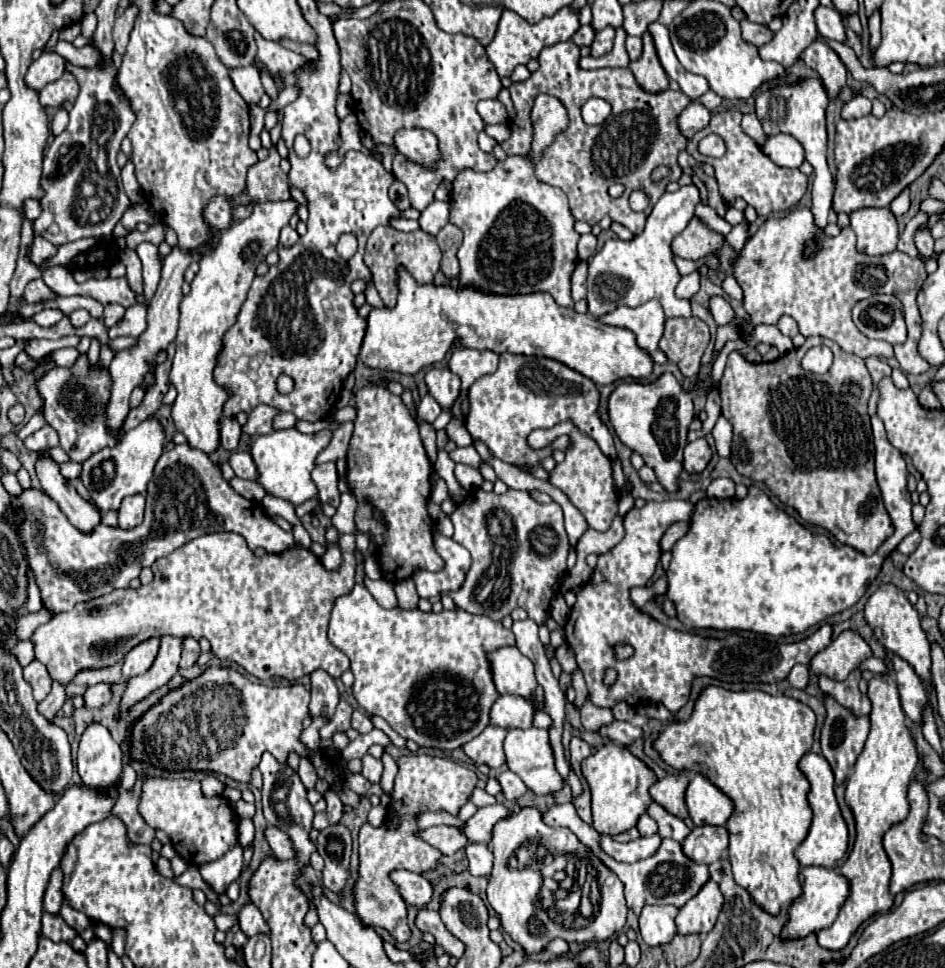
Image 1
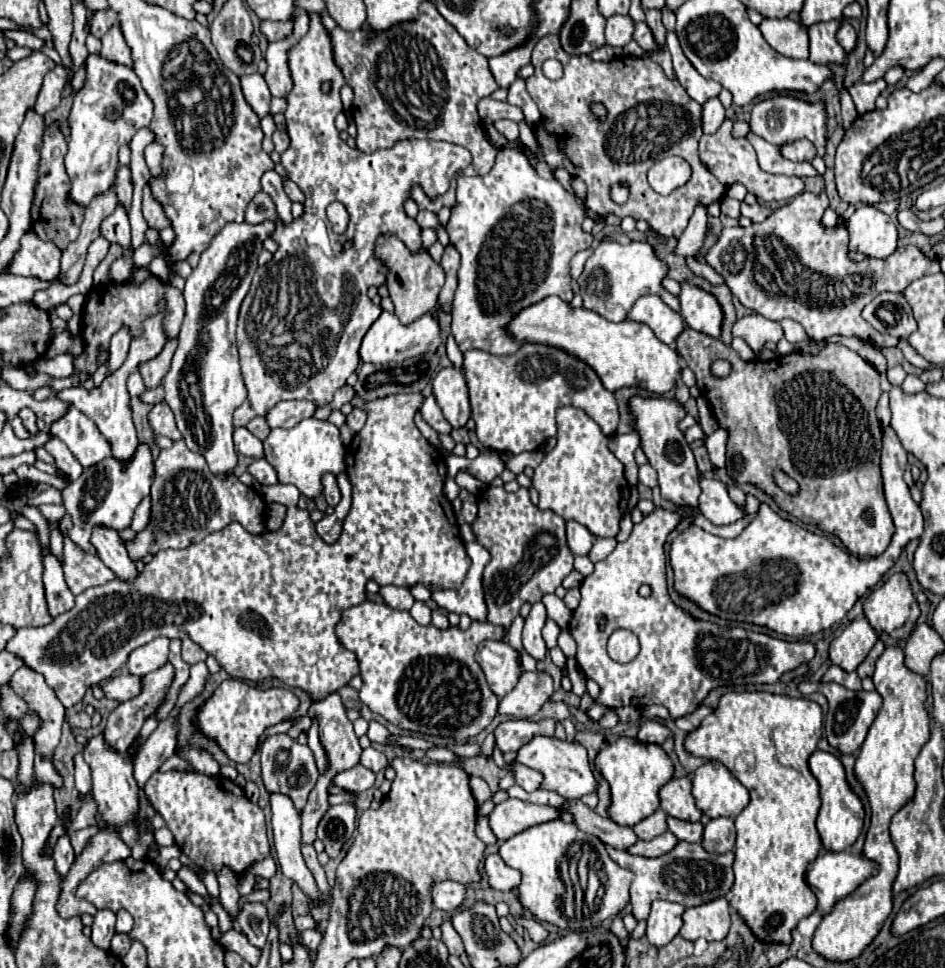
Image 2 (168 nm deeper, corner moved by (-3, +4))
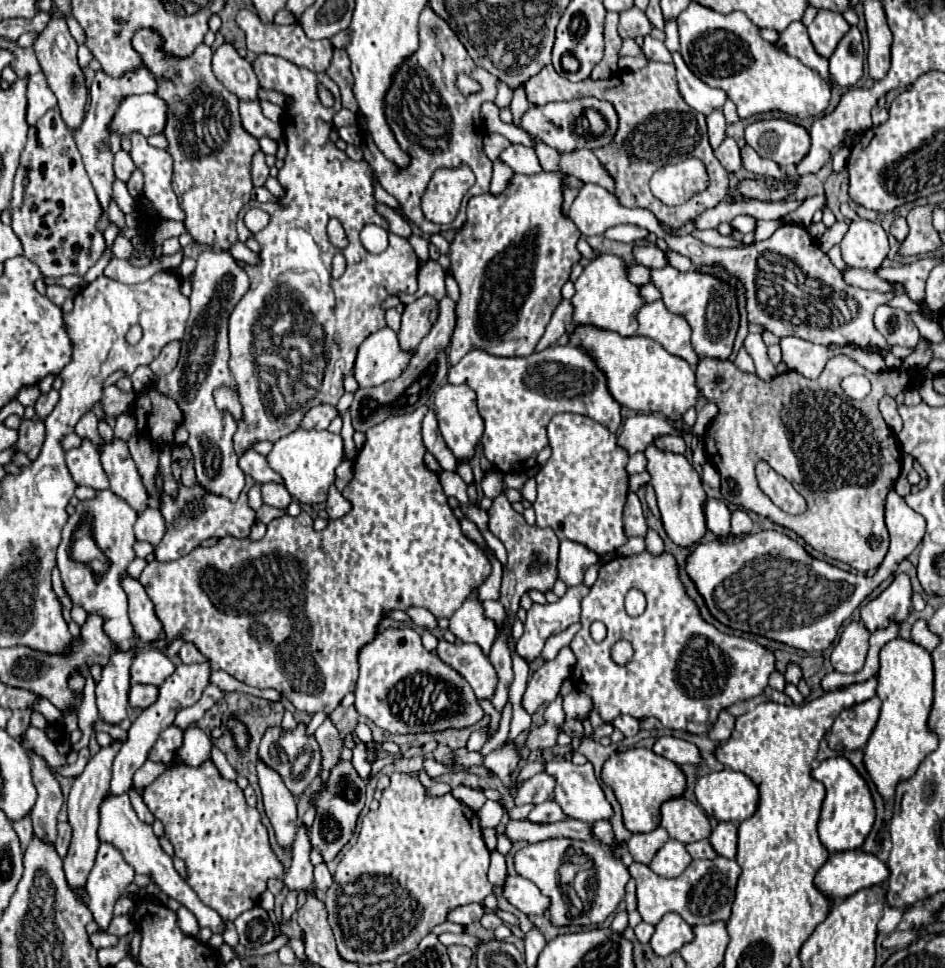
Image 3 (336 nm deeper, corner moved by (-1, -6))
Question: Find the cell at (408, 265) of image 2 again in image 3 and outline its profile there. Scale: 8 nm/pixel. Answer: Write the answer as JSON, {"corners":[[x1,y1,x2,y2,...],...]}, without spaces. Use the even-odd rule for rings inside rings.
{"corners":[[424,296,406,306,402,314,402,328,398,332,398,342,404,352,414,352,422,338,430,332,432,322,428,318,430,310,438,308,438,302,430,296]]}

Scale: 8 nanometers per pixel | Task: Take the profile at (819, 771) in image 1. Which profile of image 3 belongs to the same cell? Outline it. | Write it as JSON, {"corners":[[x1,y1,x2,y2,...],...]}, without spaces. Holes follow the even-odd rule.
{"corners":[[842,756,822,760,812,770,812,778,816,778,818,782,822,782,826,786,826,798,824,798,824,806,822,806,822,814,820,814,820,822,818,822,818,832,820,832,822,844,830,852,844,852,844,850,860,848,864,844,866,836,870,834,870,830,874,826,874,818,876,818,874,798,870,794,866,780,852,766,852,762]]}

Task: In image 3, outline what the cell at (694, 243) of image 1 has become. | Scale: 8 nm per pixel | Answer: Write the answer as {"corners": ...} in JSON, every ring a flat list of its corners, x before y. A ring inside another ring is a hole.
{"corners":[[648,62,646,68,638,72,618,72,616,76,608,80,586,80,586,82,570,82,554,72,552,66,546,66,540,74,530,78,526,86,526,96,532,104,544,106,548,102,564,102,584,96,596,96,602,100,608,100,614,104,620,126,614,142,610,146,594,150,602,166,608,170,608,174,616,180,616,198,620,204,628,208,646,208,650,210,662,224,670,228,680,228,684,222,694,220,698,214,702,214,708,208,714,208,722,198,726,198,728,190,728,172,724,166,716,160,706,134,706,118,704,114,698,114,696,110,690,110,686,106,682,94,678,92,676,82,676,68,674,64,662,64,662,62],[688,158,698,158,708,172,710,184,704,192,692,196,680,206,666,206,650,192,650,178,652,172,656,172,660,166,666,164,678,164]]}

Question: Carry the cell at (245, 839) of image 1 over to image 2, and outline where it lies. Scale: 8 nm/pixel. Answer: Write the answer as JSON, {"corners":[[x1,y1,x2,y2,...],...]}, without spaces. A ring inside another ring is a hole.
{"corners":[[268,856,268,858,262,858,262,860,256,860,250,868,248,868,250,874,254,876,264,876,264,878,272,878,274,872,276,872,276,864,274,860]]}

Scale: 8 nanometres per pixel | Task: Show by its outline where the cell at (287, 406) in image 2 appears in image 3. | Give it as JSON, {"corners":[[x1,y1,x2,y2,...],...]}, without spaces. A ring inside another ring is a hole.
{"corners":[[330,404,314,406,314,408,302,418,302,428,306,428,306,430,310,430,310,428,326,430,336,416,338,416,338,410,336,410,334,406,330,406]]}

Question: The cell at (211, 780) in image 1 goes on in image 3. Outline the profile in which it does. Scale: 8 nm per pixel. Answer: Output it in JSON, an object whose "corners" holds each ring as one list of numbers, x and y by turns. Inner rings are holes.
{"corners":[[188,726,184,734,184,744,178,756,182,758,182,762,190,766,200,766,210,756,210,748,212,748,210,736,198,726]]}

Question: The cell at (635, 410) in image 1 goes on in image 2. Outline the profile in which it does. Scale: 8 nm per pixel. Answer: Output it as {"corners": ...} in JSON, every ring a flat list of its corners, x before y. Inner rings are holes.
{"corners":[[632,396,628,400,628,410,634,416,634,430,640,436,640,446,648,456,652,468,658,472,660,492,666,500,674,504,692,504,694,514,698,514,698,496,700,496,700,476,696,478,696,460,684,438,684,432,678,428,678,422,688,414,686,408,664,396]]}

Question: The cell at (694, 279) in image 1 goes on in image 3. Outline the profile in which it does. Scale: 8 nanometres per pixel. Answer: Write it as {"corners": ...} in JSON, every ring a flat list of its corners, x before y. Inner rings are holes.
{"corners":[[644,284,644,286,640,288,640,296,642,296,642,300,644,300,646,304,656,302,656,300,662,298,662,294,658,294,658,288,656,288,654,284]]}

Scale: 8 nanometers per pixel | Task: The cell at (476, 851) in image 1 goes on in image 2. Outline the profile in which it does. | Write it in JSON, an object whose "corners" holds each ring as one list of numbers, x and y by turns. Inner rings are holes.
{"corners":[[486,854,484,872,490,886,496,890,508,892,508,890,514,890,516,884,520,884,520,872,516,872,514,868,508,868,498,854]]}

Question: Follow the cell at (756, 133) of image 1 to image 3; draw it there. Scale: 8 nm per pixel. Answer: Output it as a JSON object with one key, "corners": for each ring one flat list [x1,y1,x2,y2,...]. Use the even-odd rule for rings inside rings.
{"corners":[[724,138,724,142,714,150,714,154,728,172,740,170,740,148,734,138]]}

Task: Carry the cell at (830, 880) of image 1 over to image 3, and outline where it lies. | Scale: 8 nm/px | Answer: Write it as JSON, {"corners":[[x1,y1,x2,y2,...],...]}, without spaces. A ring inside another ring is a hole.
{"corners":[[864,850,830,854,828,862,816,874,816,886,828,898,838,900,856,894,862,888,884,886,890,876,886,862]]}

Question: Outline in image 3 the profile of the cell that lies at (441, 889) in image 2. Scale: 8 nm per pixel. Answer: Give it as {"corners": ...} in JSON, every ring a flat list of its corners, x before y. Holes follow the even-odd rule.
{"corners":[[466,904,466,906,460,906,458,910,452,910,448,914,448,920,456,922,456,924,472,924,472,922,480,920,482,914,484,914,482,904]]}

